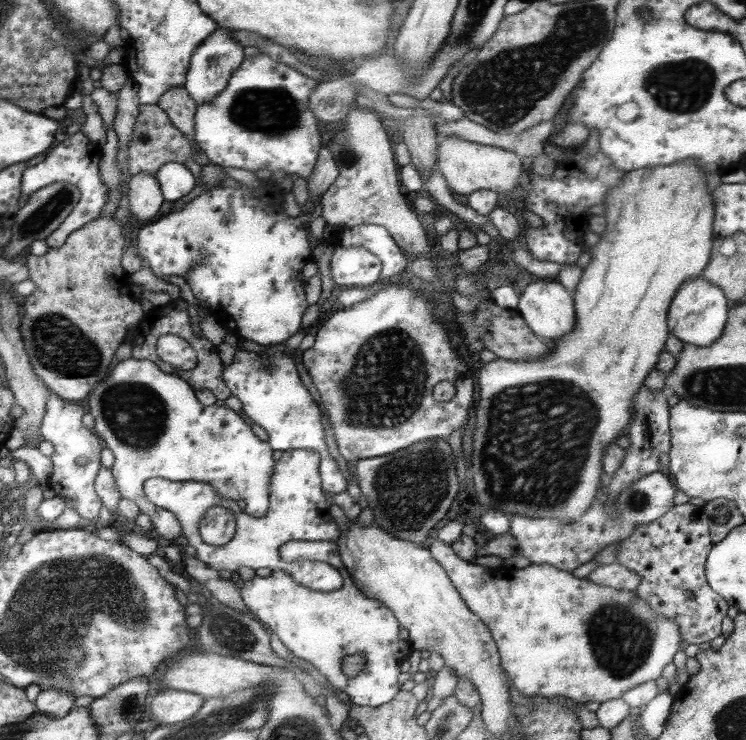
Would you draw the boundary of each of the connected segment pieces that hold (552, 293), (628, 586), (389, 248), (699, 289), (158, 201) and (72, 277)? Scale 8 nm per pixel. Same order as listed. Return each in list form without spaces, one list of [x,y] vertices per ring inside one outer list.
[[[540,279],[522,287],[521,293],[516,309],[538,336],[554,340],[574,330],[575,301],[564,286]]]
[[[617,561],[594,567],[587,579],[610,588],[630,591],[634,591],[641,581],[640,576]]]
[[[378,224],[343,228],[340,234],[336,234],[336,239],[333,240],[332,244],[342,248],[363,246],[368,249],[368,252],[375,253],[383,263],[380,276],[383,280],[398,276],[400,272],[408,268],[403,249],[395,242],[388,230]]]
[[[702,275],[696,279],[687,280],[676,293],[667,314],[667,325],[671,335],[685,344],[700,347],[708,347],[715,343],[726,330],[727,318],[730,314],[727,300],[724,290],[706,280]]]
[[[146,172],[131,176],[128,205],[130,205],[132,216],[147,225],[155,220],[164,201],[160,184],[155,176],[146,174]]]
[[[112,128],[107,131],[107,143],[102,147],[103,158],[100,160],[99,170],[103,184],[108,188],[107,206],[103,208],[98,219],[89,223],[87,227],[72,232],[62,246],[37,256],[27,253],[26,266],[28,279],[36,285],[34,292],[21,301],[22,316],[20,334],[24,343],[24,350],[28,354],[33,373],[52,389],[58,396],[71,403],[84,400],[90,392],[95,390],[96,384],[108,374],[110,364],[118,346],[126,338],[126,324],[137,325],[146,316],[142,311],[141,301],[136,301],[134,294],[130,294],[130,280],[124,272],[121,263],[125,253],[127,234],[124,234],[124,224],[117,218],[120,200],[123,199],[124,174],[119,164],[119,135]]]

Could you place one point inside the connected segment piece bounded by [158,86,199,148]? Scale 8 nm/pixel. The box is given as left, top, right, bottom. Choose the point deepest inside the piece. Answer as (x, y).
(181, 107)

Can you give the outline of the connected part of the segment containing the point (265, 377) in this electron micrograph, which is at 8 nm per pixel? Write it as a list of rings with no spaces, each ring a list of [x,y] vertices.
[[[284,344],[269,345],[263,353],[247,351],[237,347],[233,363],[224,369],[224,380],[232,395],[242,402],[242,408],[251,422],[259,424],[266,430],[271,447],[276,450],[312,450],[321,456],[319,472],[322,485],[327,492],[344,493],[346,478],[336,466],[334,458],[328,454],[324,444],[324,426],[322,412],[312,400],[310,392],[300,382],[296,364],[290,356],[284,356]]]

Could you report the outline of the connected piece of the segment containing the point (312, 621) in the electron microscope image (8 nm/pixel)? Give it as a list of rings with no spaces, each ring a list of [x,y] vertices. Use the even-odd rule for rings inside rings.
[[[337,541],[310,542],[310,554],[312,554],[312,560],[320,560],[320,562],[331,564],[334,568],[339,569],[343,575],[342,588],[332,592],[316,591],[296,582],[289,573],[274,570],[266,577],[256,575],[254,579],[246,581],[239,589],[247,609],[253,618],[264,623],[270,633],[280,638],[284,647],[292,655],[302,658],[302,661],[308,662],[318,673],[322,673],[333,688],[348,694],[354,705],[377,708],[391,703],[400,690],[400,686],[398,686],[400,662],[406,661],[413,652],[410,642],[402,640],[399,636],[401,629],[399,619],[390,608],[383,605],[383,601],[376,600],[375,597],[368,597],[355,582],[352,582],[351,574],[348,574],[348,570],[344,568],[345,564]],[[358,653],[365,657],[363,670],[356,677],[347,678],[342,671],[342,658]]]

